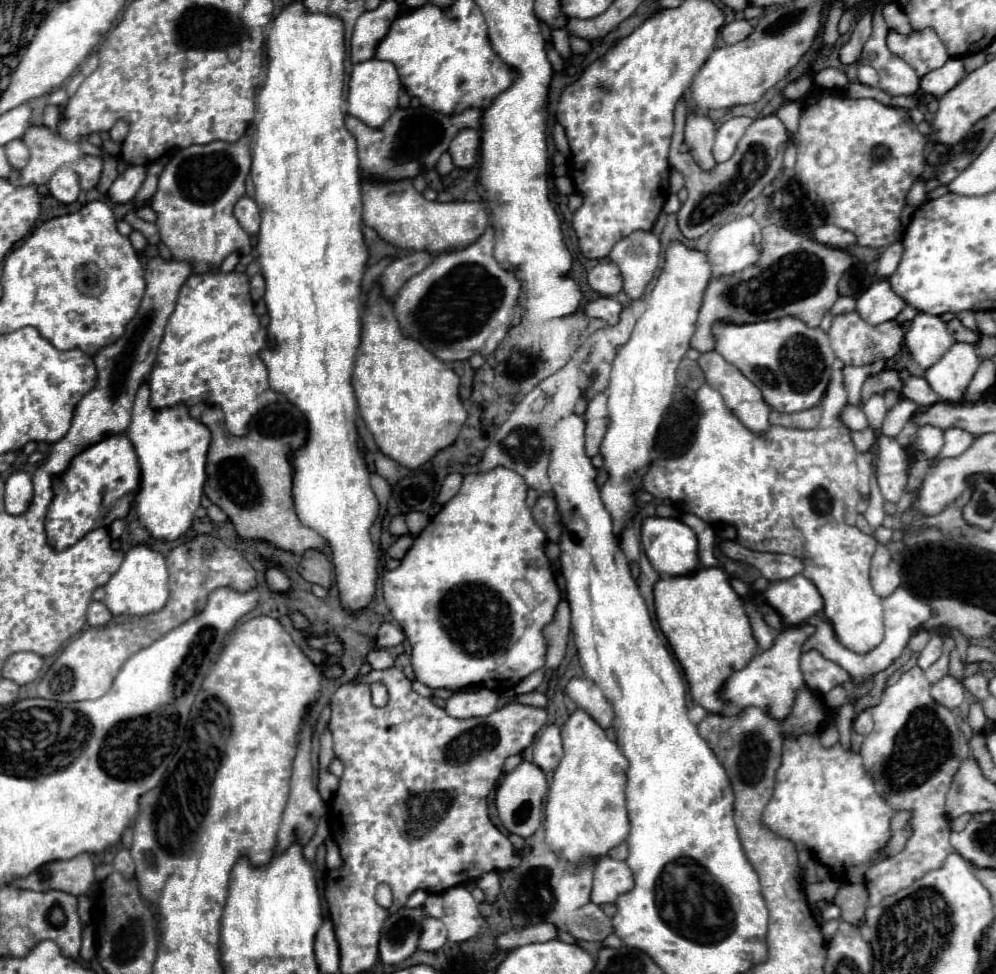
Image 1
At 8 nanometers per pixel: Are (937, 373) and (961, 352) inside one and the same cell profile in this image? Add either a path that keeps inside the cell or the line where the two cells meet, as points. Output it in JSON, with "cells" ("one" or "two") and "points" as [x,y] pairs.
{"cells":"one","points":[[948,360]]}

